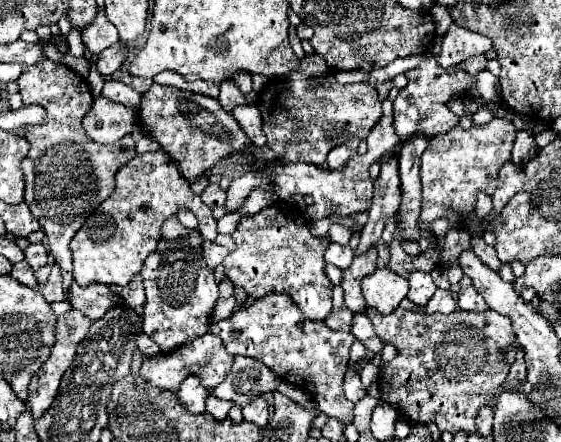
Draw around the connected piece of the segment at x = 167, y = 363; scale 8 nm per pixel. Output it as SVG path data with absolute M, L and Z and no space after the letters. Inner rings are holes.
M205 333L205 335L197 337L195 341L185 343L181 349L175 349L175 351L171 351L167 355L159 353L159 355L155 355L151 359L143 359L143 365L141 365L139 373L153 387L163 387L163 389L169 389L169 391L179 391L183 379L189 377L189 375L199 377L199 381L207 389L213 389L227 377L227 373L231 371L231 365L233 365L233 355L225 351L221 339L217 335L213 335L213 333Z

